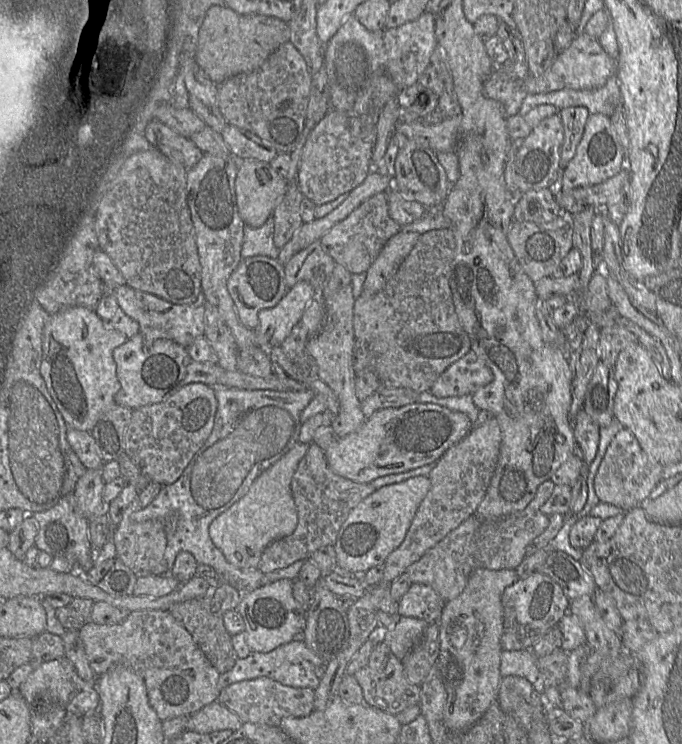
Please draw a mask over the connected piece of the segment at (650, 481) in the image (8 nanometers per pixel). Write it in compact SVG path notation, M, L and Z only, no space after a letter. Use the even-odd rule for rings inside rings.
M626 428L619 430L611 443L609 444L606 453L601 461L594 479L594 489L601 502L609 503L621 508L624 512L640 506L662 480L662 472L664 466L652 458L641 448L634 434Z

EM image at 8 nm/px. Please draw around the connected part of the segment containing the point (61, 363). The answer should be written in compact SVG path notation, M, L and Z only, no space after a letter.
M70 307L49 317L44 330L40 374L68 429L91 432L101 416L115 404L114 396L120 390L120 383L113 351L127 339L123 333L106 325L94 309Z

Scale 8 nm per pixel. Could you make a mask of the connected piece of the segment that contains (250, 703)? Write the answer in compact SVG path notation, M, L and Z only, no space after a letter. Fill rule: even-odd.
M259 677L229 685L220 691L217 701L235 713L242 724L278 727L283 718L308 716L314 710L314 691L310 688L285 686L268 677Z

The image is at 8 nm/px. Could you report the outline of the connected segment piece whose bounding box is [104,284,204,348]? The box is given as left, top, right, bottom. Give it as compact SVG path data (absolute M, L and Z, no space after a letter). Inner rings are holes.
M126 284L104 285L104 294L113 296L123 312L139 324L139 334L141 334L145 345L150 345L157 339L167 339L187 348L204 333L204 301L196 301L192 304L173 304Z

